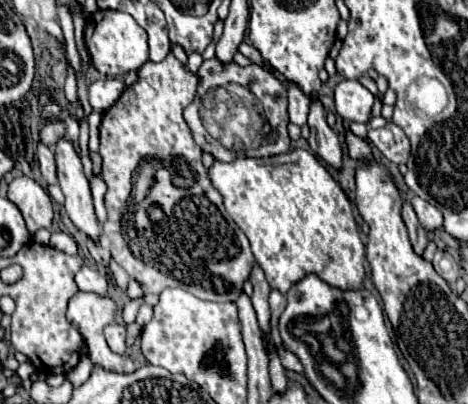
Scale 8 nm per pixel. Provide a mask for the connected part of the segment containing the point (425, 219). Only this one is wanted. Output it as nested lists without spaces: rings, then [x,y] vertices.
[[[417,195],[409,197],[409,203],[413,205],[413,209],[415,209],[421,225],[423,225],[427,231],[435,231],[435,229],[439,229],[439,227],[443,225],[443,215],[441,215],[441,211],[439,211],[437,207],[429,205],[427,201],[423,201],[423,199],[417,197]]]

